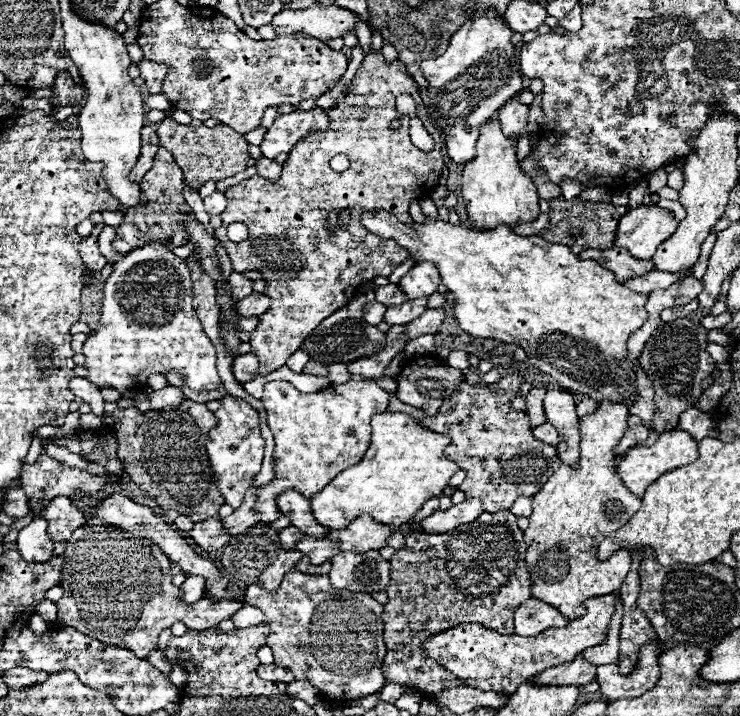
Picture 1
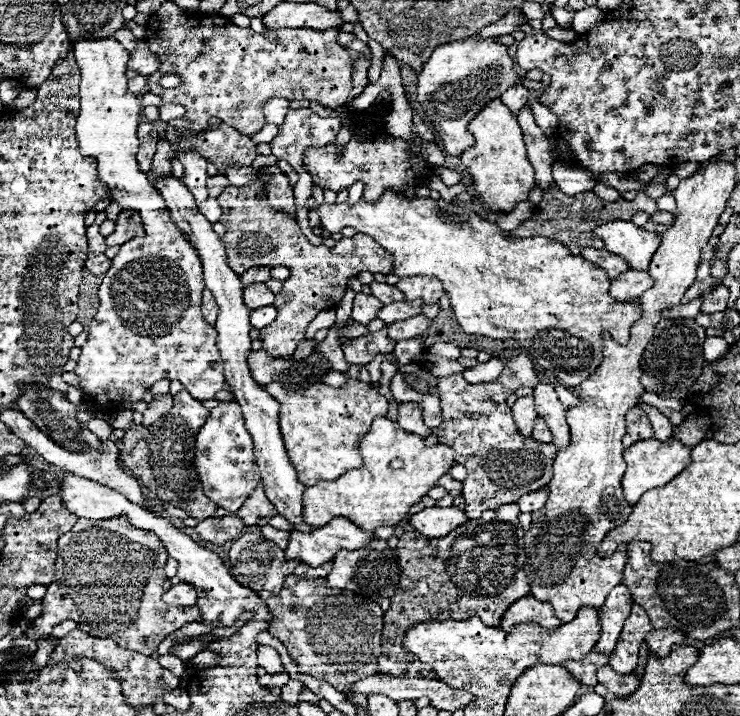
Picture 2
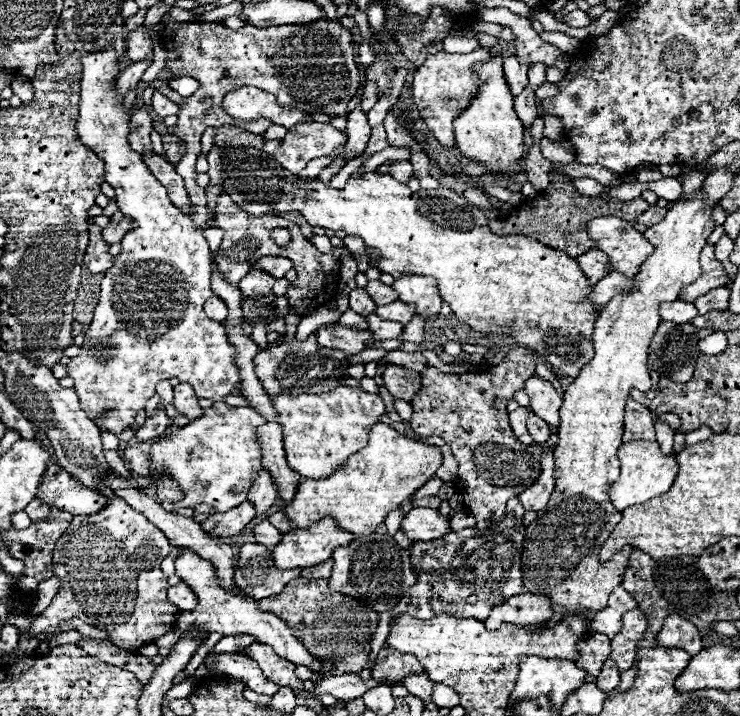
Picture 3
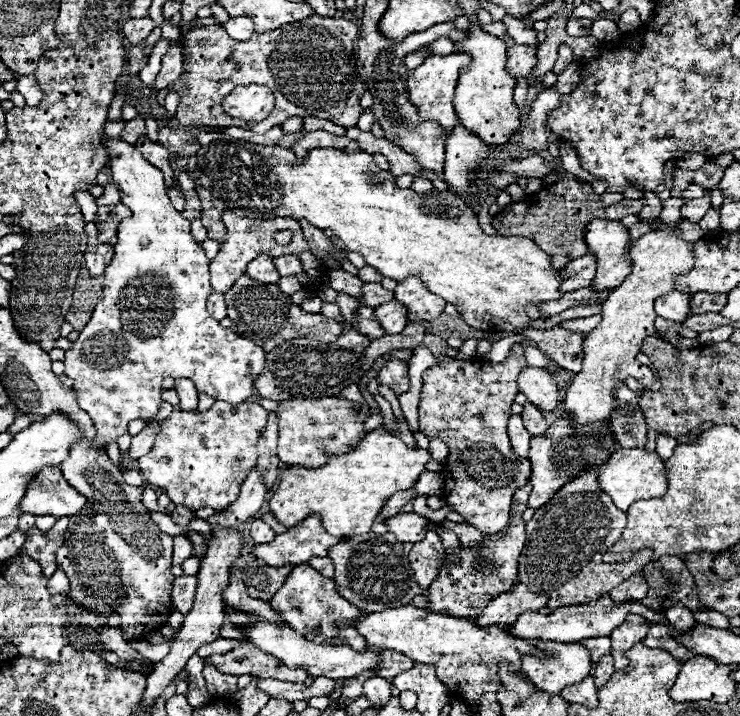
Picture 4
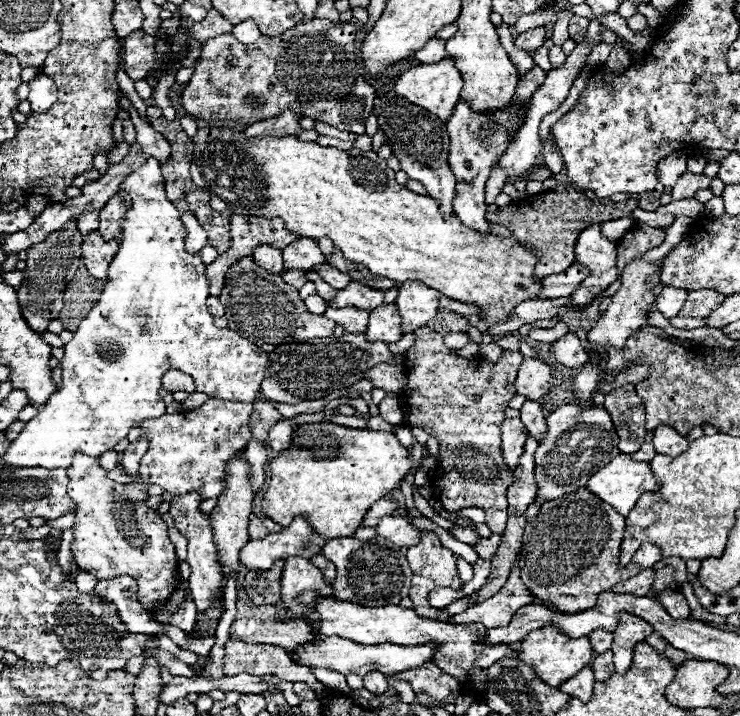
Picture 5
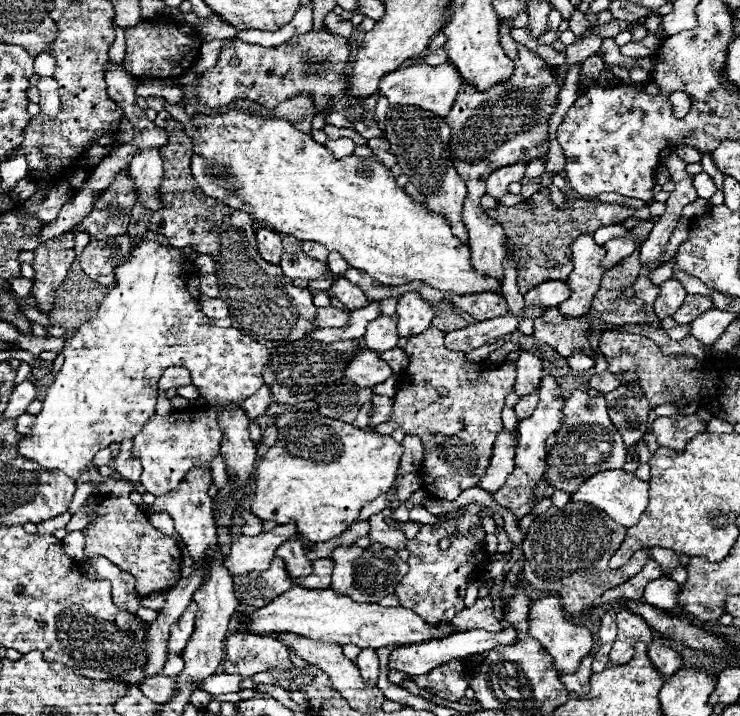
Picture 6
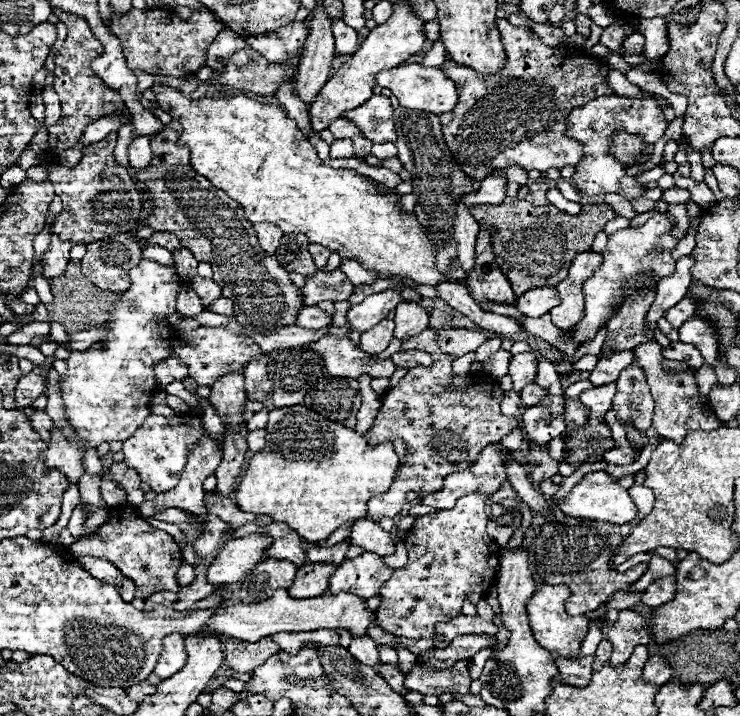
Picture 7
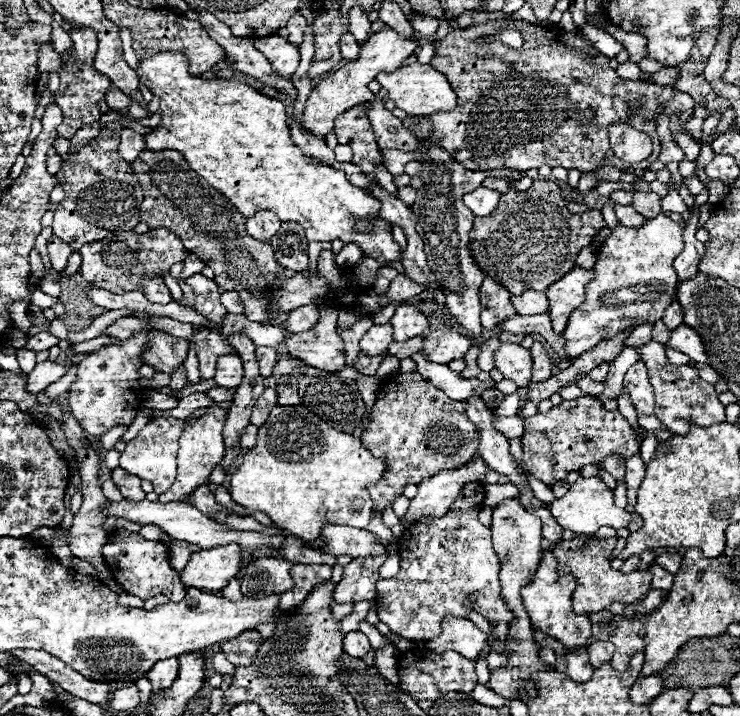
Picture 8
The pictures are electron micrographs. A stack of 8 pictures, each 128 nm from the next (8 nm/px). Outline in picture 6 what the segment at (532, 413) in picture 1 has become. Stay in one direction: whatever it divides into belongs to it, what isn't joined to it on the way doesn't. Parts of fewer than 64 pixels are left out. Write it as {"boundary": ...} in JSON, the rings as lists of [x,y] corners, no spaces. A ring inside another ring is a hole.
{"boundary":[[[502,430],[498,434],[498,440],[494,442],[490,466],[486,468],[486,474],[478,482],[480,488],[494,494],[506,484],[508,476],[514,470],[514,446],[516,446],[516,440],[506,430]]]}

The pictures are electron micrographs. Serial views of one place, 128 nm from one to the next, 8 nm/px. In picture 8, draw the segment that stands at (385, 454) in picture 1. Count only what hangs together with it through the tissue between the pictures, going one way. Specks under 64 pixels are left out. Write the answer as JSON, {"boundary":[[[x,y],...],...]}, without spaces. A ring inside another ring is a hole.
{"boundary":[[[274,406],[268,420],[258,428],[258,436],[256,436],[256,446],[252,450],[248,450],[244,456],[242,456],[242,464],[230,474],[230,496],[236,504],[248,508],[248,510],[258,510],[258,512],[264,512],[272,518],[274,526],[278,528],[286,528],[292,536],[298,536],[306,542],[312,542],[320,536],[320,530],[328,524],[346,524],[346,526],[352,526],[352,528],[366,528],[368,526],[368,520],[370,520],[370,510],[372,510],[372,500],[368,496],[368,490],[366,486],[380,480],[382,478],[382,472],[386,470],[386,464],[384,460],[380,458],[374,458],[358,438],[354,438],[352,434],[346,434],[346,432],[338,432],[334,428],[330,428],[326,422],[322,422],[316,414],[312,414],[308,408],[304,406]]]}

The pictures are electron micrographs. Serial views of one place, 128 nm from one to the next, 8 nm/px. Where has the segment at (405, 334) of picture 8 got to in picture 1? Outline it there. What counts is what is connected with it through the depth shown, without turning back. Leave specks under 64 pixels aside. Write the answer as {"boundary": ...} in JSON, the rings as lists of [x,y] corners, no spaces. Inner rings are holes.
{"boundary":[[[416,264],[410,268],[410,272],[400,280],[400,288],[406,294],[408,300],[416,300],[420,296],[430,296],[438,292],[440,276],[436,272],[434,264]]]}

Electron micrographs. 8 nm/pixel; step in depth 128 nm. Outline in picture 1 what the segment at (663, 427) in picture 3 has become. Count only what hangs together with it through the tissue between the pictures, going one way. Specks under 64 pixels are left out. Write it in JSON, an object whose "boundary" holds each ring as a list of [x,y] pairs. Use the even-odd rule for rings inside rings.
{"boundary":[[[384,210],[362,212],[360,222],[372,234],[386,240],[396,240],[404,250],[408,250],[414,264],[434,262],[442,276],[442,284],[454,296],[454,316],[466,334],[476,338],[496,338],[500,342],[522,346],[530,354],[534,368],[554,376],[562,388],[588,394],[596,402],[622,400],[626,392],[634,390],[638,398],[630,406],[630,414],[640,416],[644,426],[652,430],[652,418],[656,412],[652,382],[642,376],[638,364],[634,368],[636,378],[632,384],[628,384],[628,380],[624,380],[624,372],[616,368],[616,360],[624,360],[626,356],[626,340],[648,320],[644,310],[648,300],[646,294],[636,294],[628,288],[622,288],[610,270],[602,268],[594,260],[580,260],[564,244],[546,242],[542,236],[518,236],[512,232],[512,228],[502,224],[492,230],[474,230],[466,226],[454,226],[440,218],[434,220],[430,216],[424,216],[422,224],[404,224],[392,212]]]}

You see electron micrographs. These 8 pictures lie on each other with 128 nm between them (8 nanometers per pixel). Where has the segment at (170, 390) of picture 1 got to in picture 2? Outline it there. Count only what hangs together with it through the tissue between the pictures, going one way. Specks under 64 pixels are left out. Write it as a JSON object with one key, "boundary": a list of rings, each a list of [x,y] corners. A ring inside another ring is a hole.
{"boundary":[[[166,394],[166,396],[154,396],[154,400],[148,404],[148,410],[144,412],[144,420],[142,420],[142,426],[152,426],[154,422],[158,422],[158,418],[162,414],[168,414],[168,410],[172,408],[172,396]]]}

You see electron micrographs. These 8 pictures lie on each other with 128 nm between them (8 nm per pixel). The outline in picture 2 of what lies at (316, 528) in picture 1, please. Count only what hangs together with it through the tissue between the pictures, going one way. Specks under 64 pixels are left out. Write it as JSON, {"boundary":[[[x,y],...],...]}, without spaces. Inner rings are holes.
{"boundary":[[[160,176],[154,180],[154,186],[160,188],[176,224],[180,224],[184,228],[184,232],[188,232],[188,236],[192,236],[192,242],[196,244],[196,248],[200,248],[200,258],[204,260],[206,288],[214,294],[216,304],[220,308],[220,314],[218,314],[218,320],[214,326],[218,330],[218,348],[220,348],[222,360],[224,360],[224,376],[232,388],[236,402],[242,406],[246,428],[254,440],[254,456],[256,456],[256,464],[262,474],[262,484],[266,488],[266,496],[268,496],[268,500],[272,500],[272,504],[280,516],[284,516],[290,524],[294,524],[294,528],[300,528],[300,532],[308,532],[310,526],[302,520],[302,492],[306,486],[298,480],[298,474],[294,472],[294,466],[290,464],[290,458],[288,458],[284,442],[282,442],[280,424],[278,424],[280,422],[280,404],[264,390],[264,386],[260,386],[252,378],[250,368],[248,368],[246,358],[248,358],[248,352],[252,350],[252,338],[248,334],[250,332],[250,310],[246,308],[246,304],[242,300],[240,276],[236,276],[230,270],[230,266],[226,264],[224,244],[214,234],[212,224],[198,212],[198,206],[194,204],[194,196],[188,192],[188,188],[176,176]]]}

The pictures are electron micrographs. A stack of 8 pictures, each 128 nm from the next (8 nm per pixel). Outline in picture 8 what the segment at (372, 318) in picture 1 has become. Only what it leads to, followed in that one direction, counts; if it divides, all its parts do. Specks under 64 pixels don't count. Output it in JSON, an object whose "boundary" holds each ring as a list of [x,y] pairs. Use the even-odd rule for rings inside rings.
{"boundary":[[[282,222],[276,236],[272,236],[270,246],[274,248],[276,260],[280,262],[282,268],[290,268],[296,272],[302,272],[308,268],[308,254],[306,254],[308,240],[300,224]]]}

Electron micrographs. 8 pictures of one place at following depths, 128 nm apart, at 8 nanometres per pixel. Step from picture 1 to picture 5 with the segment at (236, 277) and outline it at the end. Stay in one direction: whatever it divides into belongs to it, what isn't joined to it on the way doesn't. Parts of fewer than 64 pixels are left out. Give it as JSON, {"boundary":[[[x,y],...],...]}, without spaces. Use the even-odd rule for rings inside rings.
{"boundary":[[[304,238],[294,240],[282,252],[284,252],[284,272],[288,272],[288,270],[308,272],[308,268],[314,268],[316,264],[326,260],[326,256],[320,252],[318,242],[304,240]]]}

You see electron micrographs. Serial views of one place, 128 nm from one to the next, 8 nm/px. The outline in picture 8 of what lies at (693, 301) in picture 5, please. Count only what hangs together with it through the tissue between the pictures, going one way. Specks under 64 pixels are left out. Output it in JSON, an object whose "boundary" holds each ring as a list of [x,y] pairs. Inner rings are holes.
{"boundary":[[[672,302],[666,310],[664,310],[664,324],[668,326],[668,330],[674,330],[674,328],[678,328],[680,324],[682,324],[682,318],[684,318],[684,312],[682,312],[682,308],[680,308],[680,304],[676,304],[676,302]]]}

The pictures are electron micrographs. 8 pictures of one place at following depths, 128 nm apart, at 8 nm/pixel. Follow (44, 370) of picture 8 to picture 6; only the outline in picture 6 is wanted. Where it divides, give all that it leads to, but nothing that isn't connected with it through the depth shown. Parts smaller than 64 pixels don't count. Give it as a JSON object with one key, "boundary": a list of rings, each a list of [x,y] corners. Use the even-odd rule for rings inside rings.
{"boundary":[[[32,380],[20,382],[10,396],[4,418],[18,418],[20,414],[26,412],[26,408],[34,402],[34,398],[36,398],[36,384]]]}

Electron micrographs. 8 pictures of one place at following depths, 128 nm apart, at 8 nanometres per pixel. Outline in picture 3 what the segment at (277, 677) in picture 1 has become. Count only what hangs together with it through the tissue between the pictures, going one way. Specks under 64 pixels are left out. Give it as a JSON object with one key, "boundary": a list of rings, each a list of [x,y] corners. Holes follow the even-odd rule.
{"boundary":[[[210,652],[204,660],[206,666],[210,666],[210,670],[218,672],[226,672],[232,678],[238,678],[242,682],[246,682],[246,686],[258,694],[268,694],[272,696],[276,692],[276,688],[280,688],[278,684],[272,684],[270,680],[266,680],[258,668],[258,664],[252,664],[252,660],[246,660],[240,654],[214,654]]]}

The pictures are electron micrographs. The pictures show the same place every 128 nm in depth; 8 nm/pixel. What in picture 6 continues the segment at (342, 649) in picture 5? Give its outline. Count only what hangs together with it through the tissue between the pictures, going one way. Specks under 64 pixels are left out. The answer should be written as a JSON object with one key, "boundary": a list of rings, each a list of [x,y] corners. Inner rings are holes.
{"boundary":[[[506,628],[502,632],[488,632],[488,630],[468,630],[468,632],[456,632],[452,636],[446,636],[442,640],[428,640],[422,644],[412,644],[412,646],[402,646],[396,648],[390,654],[390,668],[396,668],[408,676],[424,676],[428,672],[432,672],[438,666],[448,664],[450,660],[460,660],[460,658],[468,658],[474,654],[484,654],[496,646],[508,646],[516,642],[516,630],[514,628]]]}

